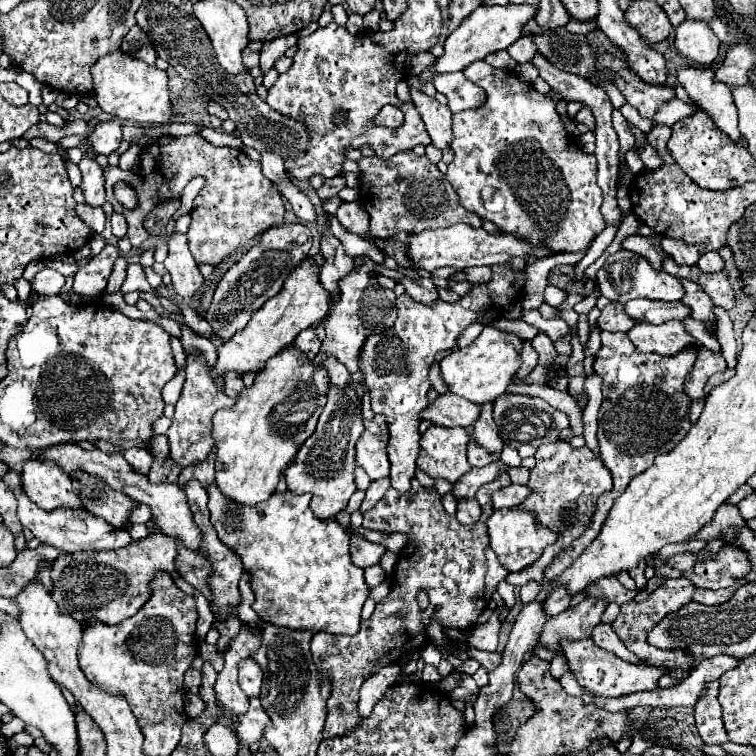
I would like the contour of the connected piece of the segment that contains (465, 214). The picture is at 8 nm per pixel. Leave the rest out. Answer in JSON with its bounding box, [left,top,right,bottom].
[358,151,482,239]

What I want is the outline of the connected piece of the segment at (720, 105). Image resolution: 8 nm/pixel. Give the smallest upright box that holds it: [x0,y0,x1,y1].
[678,67,742,141]

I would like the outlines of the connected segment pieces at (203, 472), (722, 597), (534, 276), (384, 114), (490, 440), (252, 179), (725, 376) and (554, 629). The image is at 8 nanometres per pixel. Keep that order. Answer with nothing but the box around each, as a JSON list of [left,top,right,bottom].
[[178,451,214,489],[694,589,736,605],[521,251,586,310],[378,105,402,127],[474,403,504,457],[106,133,284,265],[706,369,734,395],[536,597,606,655]]

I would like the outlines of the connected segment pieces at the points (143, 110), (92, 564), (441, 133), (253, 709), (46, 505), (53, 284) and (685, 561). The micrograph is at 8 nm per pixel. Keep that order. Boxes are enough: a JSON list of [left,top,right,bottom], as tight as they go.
[[92,49,172,125],[52,533,174,627],[410,87,454,149],[236,699,270,747],[22,457,82,511],[32,267,66,295],[666,553,698,571]]

